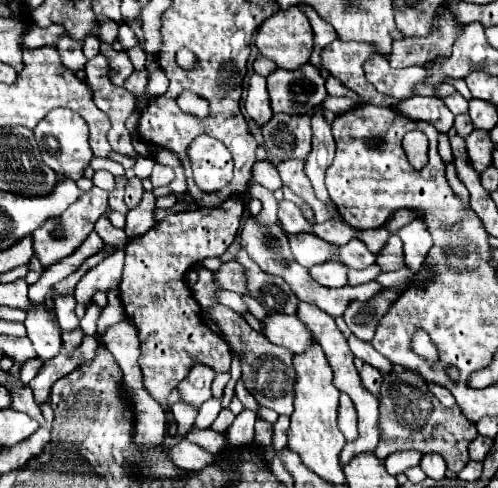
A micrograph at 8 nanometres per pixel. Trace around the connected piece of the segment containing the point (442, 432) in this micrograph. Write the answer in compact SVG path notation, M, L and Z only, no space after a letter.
M395 368L383 374L383 384L379 388L379 430L381 440L375 448L375 456L385 460L389 454L399 450L417 450L421 454L441 454L451 472L459 472L469 462L467 446L477 438L477 428L471 420L463 416L459 406L445 408L427 388L427 382L409 370Z

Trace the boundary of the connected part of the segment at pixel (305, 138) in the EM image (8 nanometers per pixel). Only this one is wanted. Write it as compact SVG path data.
M311 114L309 116L273 116L263 128L263 146L271 162L291 158L307 160L311 150Z

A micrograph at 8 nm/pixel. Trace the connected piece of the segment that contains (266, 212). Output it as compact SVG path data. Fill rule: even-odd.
M251 182L249 194L263 202L263 210L255 216L255 224L257 226L273 226L277 222L277 200L275 200L273 192L259 186L257 182Z

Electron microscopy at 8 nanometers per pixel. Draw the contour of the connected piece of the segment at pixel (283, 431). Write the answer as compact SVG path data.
M279 416L279 420L273 426L273 446L275 446L275 450L283 450L287 446L287 428L289 428L289 418Z

